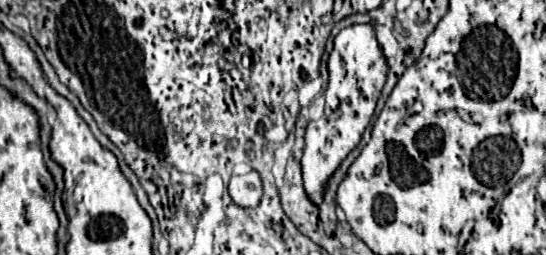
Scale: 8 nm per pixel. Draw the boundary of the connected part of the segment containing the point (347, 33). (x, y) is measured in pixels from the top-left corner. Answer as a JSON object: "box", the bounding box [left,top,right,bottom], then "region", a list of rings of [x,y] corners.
{"box":[302,25,388,205],"region":[[[352,25],[342,29],[334,39],[334,51],[328,59],[330,81],[324,93],[326,111],[318,121],[310,121],[306,127],[306,145],[302,155],[302,181],[308,199],[320,205],[326,183],[346,159],[346,155],[360,143],[366,125],[370,123],[376,107],[376,99],[388,77],[388,67],[372,25]]]}

